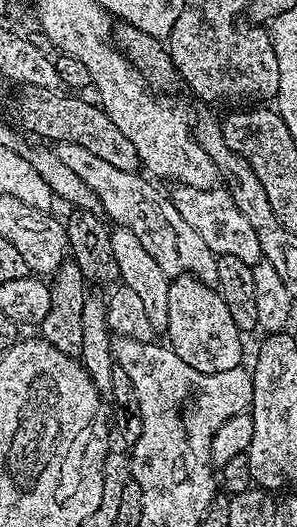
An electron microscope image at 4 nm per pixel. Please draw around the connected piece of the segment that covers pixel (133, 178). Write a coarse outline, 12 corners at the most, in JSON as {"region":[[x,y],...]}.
{"region":[[76,143],[60,162],[166,276],[219,280],[217,253],[139,171]]}

